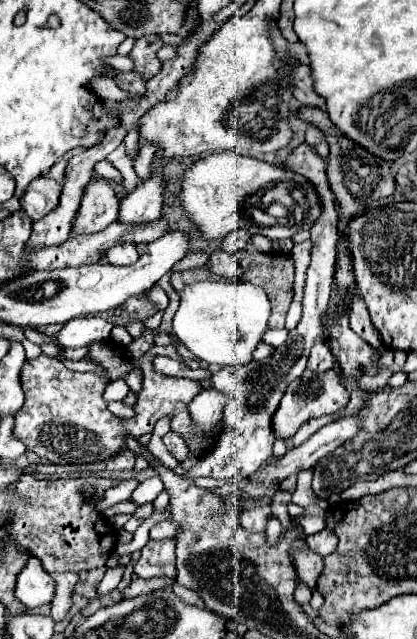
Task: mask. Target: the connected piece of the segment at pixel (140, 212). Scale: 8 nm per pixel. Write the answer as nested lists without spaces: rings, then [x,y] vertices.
[[[156,150],[154,162],[150,166],[150,176],[120,202],[120,222],[152,222],[160,218],[164,206],[164,166],[166,158]]]

